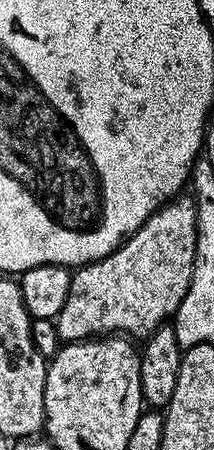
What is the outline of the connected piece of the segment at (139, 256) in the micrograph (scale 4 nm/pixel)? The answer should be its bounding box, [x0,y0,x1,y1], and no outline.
[54,197,196,343]

